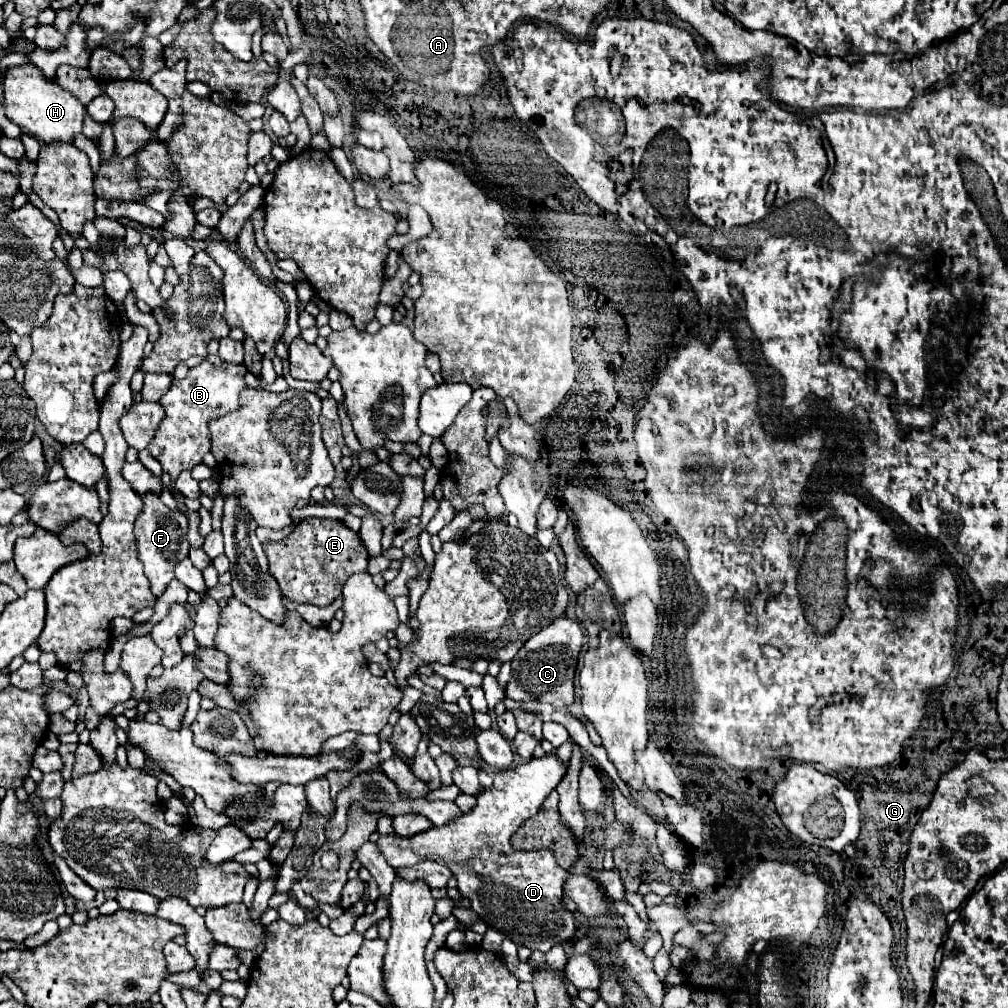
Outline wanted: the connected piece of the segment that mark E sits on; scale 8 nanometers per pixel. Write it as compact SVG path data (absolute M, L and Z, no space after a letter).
M315 517L301 521L287 539L265 543L263 549L269 559L269 571L277 579L283 595L295 603L311 603L319 607L331 605L341 595L345 581L353 573L367 571L369 561L359 535L343 521Z

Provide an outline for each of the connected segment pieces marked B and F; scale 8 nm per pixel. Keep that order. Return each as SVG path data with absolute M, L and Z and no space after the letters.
M203 361L201 365L191 367L185 379L173 379L169 391L161 397L165 419L149 443L149 453L163 465L163 471L167 471L171 477L177 477L181 471L193 469L197 463L201 463L203 455L211 447L207 423L209 419L239 407L239 393L247 387L243 379L245 373L247 369L243 365L227 363L223 367L215 367Z
M145 495L143 499L143 511L135 521L135 537L137 537L137 549L139 549L139 559L145 567L145 575L149 579L151 591L155 597L159 597L169 581L175 577L175 565L183 561L189 553L189 541L187 541L187 529L189 521L183 513L171 511L157 495Z

